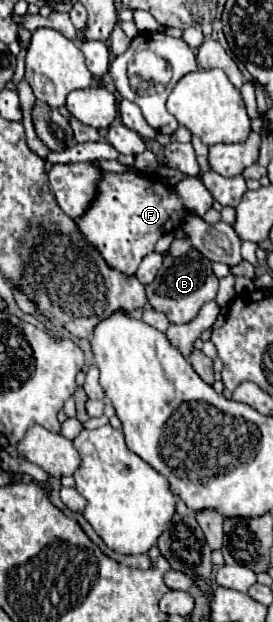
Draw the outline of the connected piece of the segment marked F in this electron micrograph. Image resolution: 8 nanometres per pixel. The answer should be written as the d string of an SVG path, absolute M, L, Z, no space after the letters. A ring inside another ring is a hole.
M105 173L99 183L99 195L77 225L113 269L135 275L141 259L153 253L155 243L165 233L177 229L187 213L203 217L211 205L213 197L197 177L187 177L175 187L169 187L161 179L151 179L151 175L145 173Z

